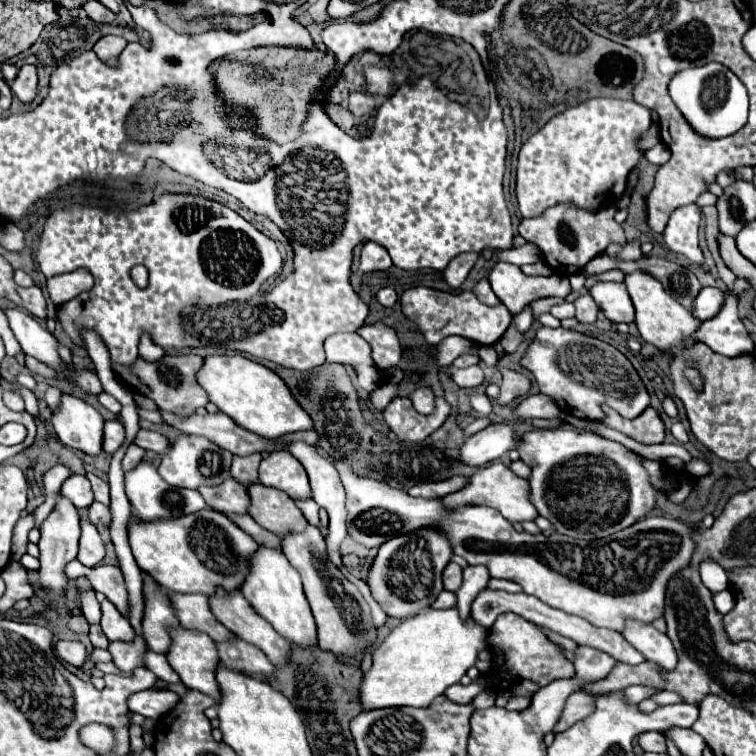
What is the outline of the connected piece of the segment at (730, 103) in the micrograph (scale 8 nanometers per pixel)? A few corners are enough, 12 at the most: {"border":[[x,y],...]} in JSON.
{"border":[[719,62],[679,72],[669,94],[693,130],[735,134],[747,89]]}

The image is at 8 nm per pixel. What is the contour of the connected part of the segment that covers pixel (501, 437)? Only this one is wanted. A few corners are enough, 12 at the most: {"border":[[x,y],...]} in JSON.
{"border":[[497,422],[461,446],[471,466],[493,462],[517,446],[513,426]]}

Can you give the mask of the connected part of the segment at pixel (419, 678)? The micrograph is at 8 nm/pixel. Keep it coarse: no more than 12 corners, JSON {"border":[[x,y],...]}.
{"border":[[457,606],[405,618],[373,652],[363,708],[429,706],[489,648]]}

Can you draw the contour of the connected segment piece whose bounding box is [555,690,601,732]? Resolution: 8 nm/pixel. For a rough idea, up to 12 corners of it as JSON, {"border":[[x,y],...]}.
{"border":[[573,692],[555,732],[563,732],[595,710],[601,694]]}

